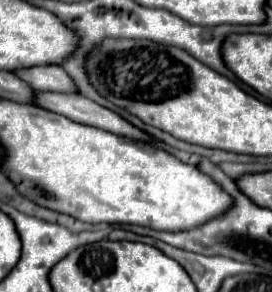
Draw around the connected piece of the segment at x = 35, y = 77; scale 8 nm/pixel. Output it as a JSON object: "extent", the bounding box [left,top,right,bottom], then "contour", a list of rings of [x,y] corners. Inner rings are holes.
{"extent":[17,66,77,94],"contour":[[[37,66],[29,70],[17,70],[19,78],[27,80],[35,90],[45,90],[45,92],[63,92],[63,94],[77,94],[77,86],[71,80],[71,76],[59,68],[59,66]]]}

